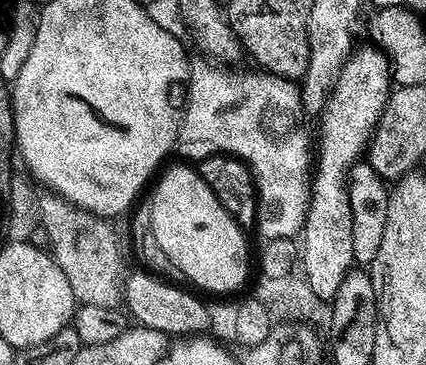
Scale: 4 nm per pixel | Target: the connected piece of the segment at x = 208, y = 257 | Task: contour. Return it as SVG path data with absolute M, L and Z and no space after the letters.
M174 166L158 182L150 198L150 234L162 254L187 278L199 286L197 289L211 290L214 294L226 294L234 290L246 278L246 238L234 218L222 207L214 195L215 187L206 183L197 169L190 166Z

